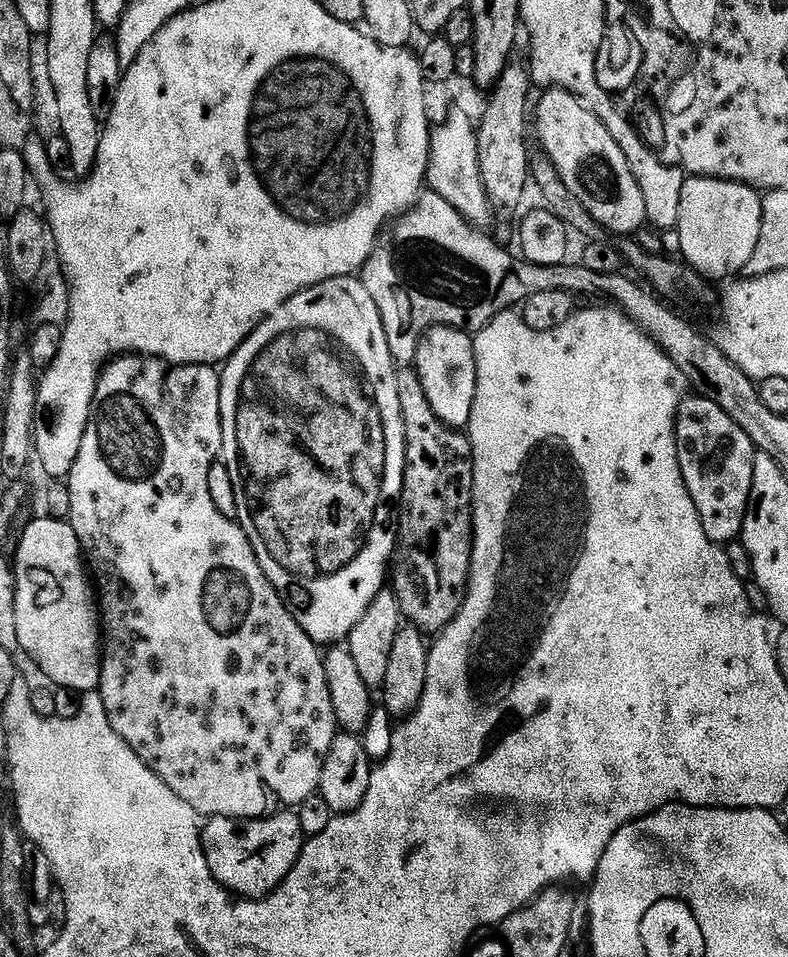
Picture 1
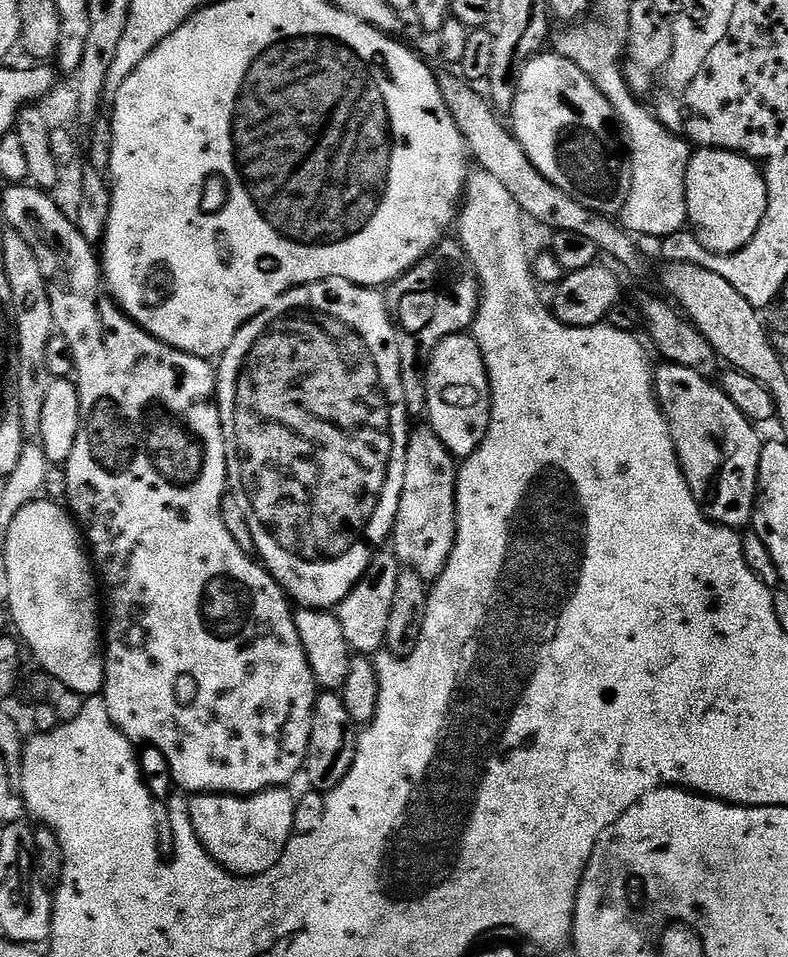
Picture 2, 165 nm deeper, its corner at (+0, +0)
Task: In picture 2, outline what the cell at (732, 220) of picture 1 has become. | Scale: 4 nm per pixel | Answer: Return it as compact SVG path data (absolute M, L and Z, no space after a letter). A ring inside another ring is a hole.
M700 148L697 156L693 155L687 161L688 169L684 175L684 201L688 207L688 224L690 228L696 231L695 239L708 252L737 252L742 246L746 246L746 242L750 242L750 238L754 238L754 230L758 230L758 226L762 222L762 218L766 214L766 206L768 205L768 182L763 171L758 169L757 161L749 160L747 156L740 155L739 152L727 152L725 148Z

